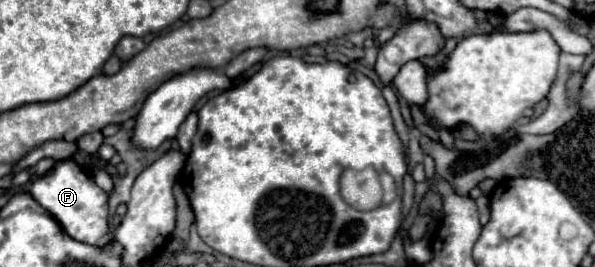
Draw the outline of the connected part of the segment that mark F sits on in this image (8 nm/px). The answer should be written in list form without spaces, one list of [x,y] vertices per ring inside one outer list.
[[[63,161],[55,167],[53,173],[49,173],[43,179],[37,179],[31,185],[29,193],[59,221],[65,233],[69,233],[73,239],[87,245],[99,245],[103,243],[103,237],[109,233],[107,193],[89,177],[85,169],[81,169],[73,161]]]

